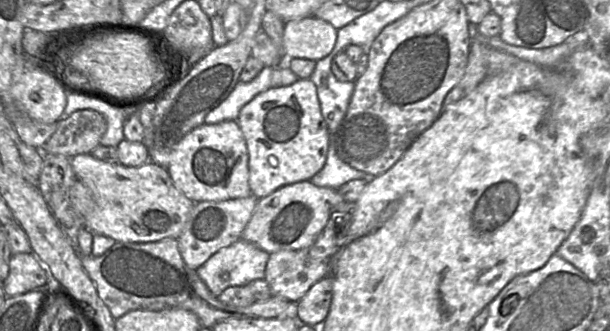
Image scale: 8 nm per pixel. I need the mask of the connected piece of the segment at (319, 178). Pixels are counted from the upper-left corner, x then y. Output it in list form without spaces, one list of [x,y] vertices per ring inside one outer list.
[[[335,134],[329,135],[329,147],[325,165],[309,181],[315,186],[338,189],[353,179],[369,179],[371,176],[343,162],[336,153]]]

